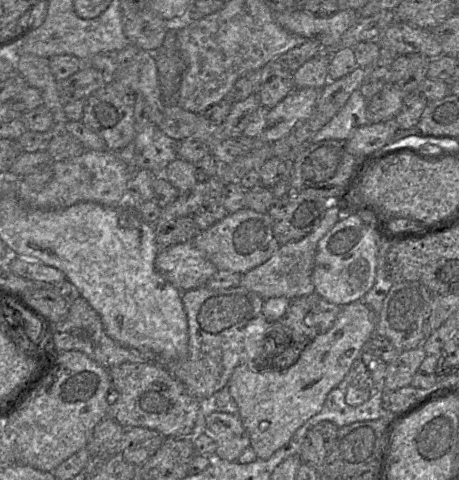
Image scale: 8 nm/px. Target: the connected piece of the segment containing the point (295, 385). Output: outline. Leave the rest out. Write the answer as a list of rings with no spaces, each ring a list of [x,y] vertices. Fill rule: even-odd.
[[[361,300],[340,306],[341,310],[333,326],[325,332],[320,332],[301,352],[297,362],[282,371],[258,371],[242,364],[237,366],[227,384],[230,395],[238,406],[238,416],[246,429],[250,447],[256,453],[257,459],[268,459],[278,449],[285,446],[295,432],[311,417],[321,411],[327,395],[345,378],[354,361],[364,350],[367,341],[375,335],[377,316]]]

